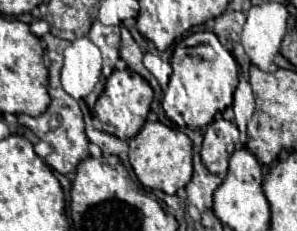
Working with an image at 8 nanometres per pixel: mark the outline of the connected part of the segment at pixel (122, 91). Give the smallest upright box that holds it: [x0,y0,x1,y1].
[95,70,153,140]

